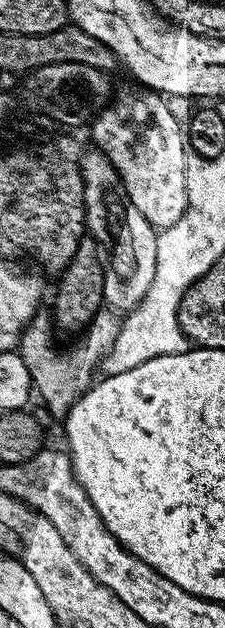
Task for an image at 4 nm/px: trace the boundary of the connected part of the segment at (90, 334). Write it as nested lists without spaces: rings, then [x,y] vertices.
[[[100,312],[96,314],[86,329],[82,331],[81,337],[83,339],[72,350],[67,350],[64,354],[54,354],[51,351],[52,327],[49,322],[49,327],[47,327],[47,322],[42,316],[36,317],[31,325],[23,331],[23,336],[19,339],[17,347],[18,353],[23,355],[25,364],[29,368],[38,397],[40,394],[47,401],[47,406],[53,413],[59,414],[59,416],[66,415],[80,394],[88,389],[91,373],[97,370],[103,358],[113,348],[119,335],[120,325],[120,319],[114,313]]]

